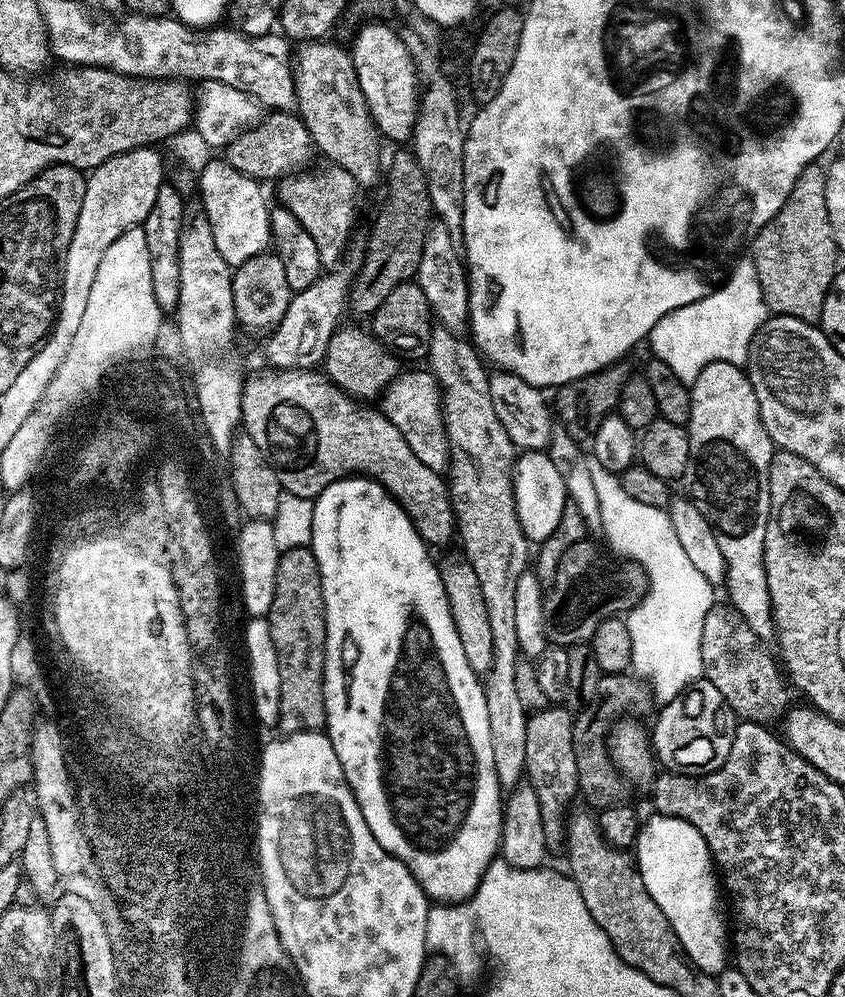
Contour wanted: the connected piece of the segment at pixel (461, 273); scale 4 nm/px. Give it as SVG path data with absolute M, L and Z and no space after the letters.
M439 222L433 223L426 234L426 246L422 246L422 262L418 262L414 283L420 287L422 294L426 294L426 302L432 308L432 315L439 327L450 330L450 334L463 337L469 331L470 298L468 297L468 273L465 261L462 259L461 249L456 248L450 240L447 227Z

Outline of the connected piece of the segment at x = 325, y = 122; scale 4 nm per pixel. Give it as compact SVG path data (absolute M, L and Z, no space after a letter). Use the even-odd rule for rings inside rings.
M324 38L310 40L295 49L291 67L296 87L296 108L319 155L321 152L325 161L346 170L350 178L358 181L361 189L368 190L382 180L382 137L372 121L362 86L358 86L351 51L328 42Z

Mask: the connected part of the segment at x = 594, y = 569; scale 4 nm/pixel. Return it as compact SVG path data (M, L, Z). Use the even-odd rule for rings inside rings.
M582 539L562 554L554 582L545 591L544 632L553 645L589 643L601 622L631 612L648 593L648 576L642 566L623 558L611 564L590 540Z

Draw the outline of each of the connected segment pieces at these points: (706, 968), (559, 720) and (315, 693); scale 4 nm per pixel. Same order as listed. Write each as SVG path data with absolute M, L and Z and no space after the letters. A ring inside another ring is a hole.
M652 814L649 820L645 819L640 825L634 859L642 874L642 882L646 882L650 898L654 898L654 902L658 902L658 910L666 914L666 922L670 922L674 934L678 934L678 942L682 942L694 966L706 974L719 977L730 964L730 924L724 921L724 912L720 909L722 884L718 879L712 852L706 846L706 838L702 838L702 834L685 820Z
M549 706L531 713L526 726L526 762L524 770L527 783L538 794L538 806L542 810L542 830L546 834L549 849L563 849L566 844L566 817L568 803L577 799L578 762L574 762L573 713L564 706Z
M311 547L280 554L274 582L274 602L266 617L281 675L281 704L278 728L281 733L319 732L327 725L324 701L326 658L326 610L322 578Z

